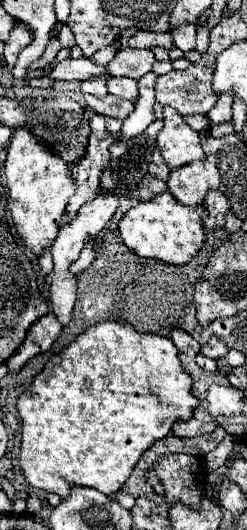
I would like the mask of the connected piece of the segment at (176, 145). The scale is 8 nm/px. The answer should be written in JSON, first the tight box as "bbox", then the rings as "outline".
{"bbox":[158,107,204,167],"outline":[[[164,107],[164,127],[158,133],[158,147],[168,167],[204,159],[198,131],[194,131],[174,107]]]}

